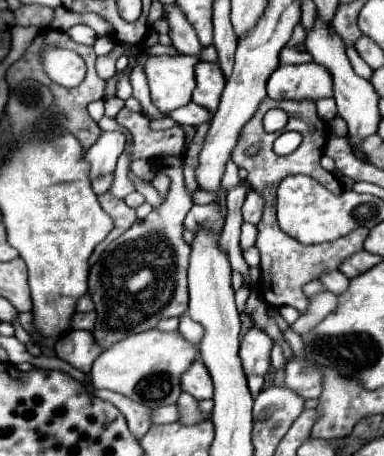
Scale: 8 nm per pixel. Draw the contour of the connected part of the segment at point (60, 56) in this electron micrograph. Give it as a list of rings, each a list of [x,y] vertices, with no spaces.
[[[42,46],[42,68],[62,86],[78,86],[84,80],[84,60],[74,52],[58,46]]]

